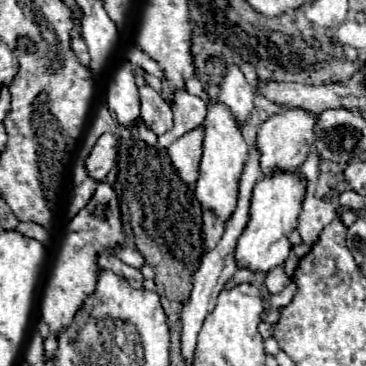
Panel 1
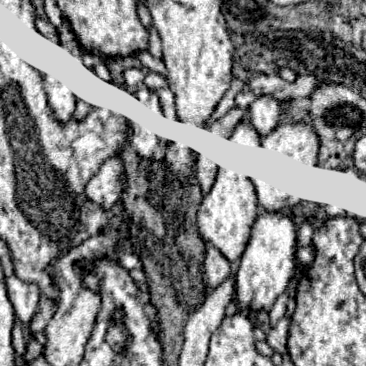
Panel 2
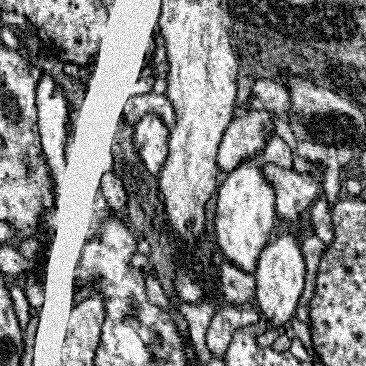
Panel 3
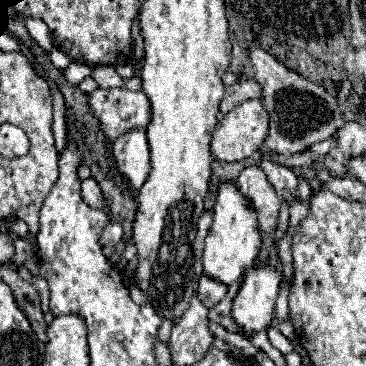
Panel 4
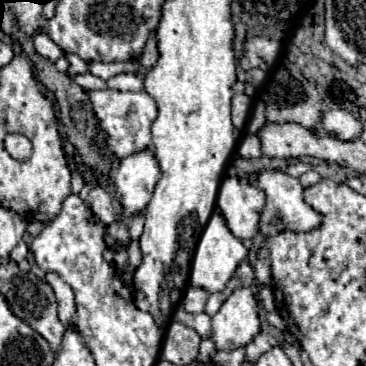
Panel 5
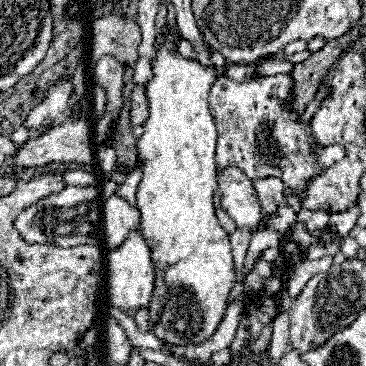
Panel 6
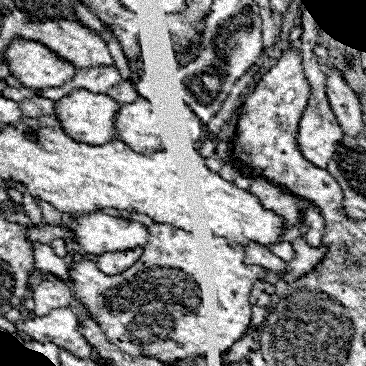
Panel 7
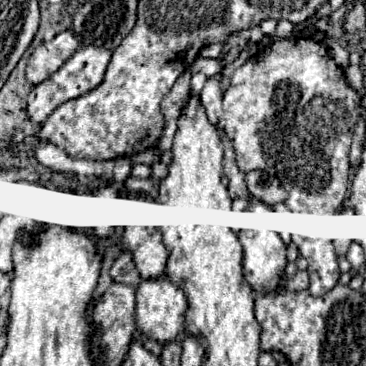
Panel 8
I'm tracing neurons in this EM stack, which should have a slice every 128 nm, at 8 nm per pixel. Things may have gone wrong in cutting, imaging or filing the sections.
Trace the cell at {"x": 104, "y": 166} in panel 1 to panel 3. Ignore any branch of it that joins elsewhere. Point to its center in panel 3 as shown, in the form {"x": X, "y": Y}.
{"x": 112, "y": 187}

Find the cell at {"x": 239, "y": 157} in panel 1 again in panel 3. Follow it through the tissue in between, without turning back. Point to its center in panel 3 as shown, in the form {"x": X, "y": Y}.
{"x": 243, "y": 216}

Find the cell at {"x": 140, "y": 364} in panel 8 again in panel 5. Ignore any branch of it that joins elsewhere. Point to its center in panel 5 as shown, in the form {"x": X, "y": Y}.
{"x": 238, "y": 323}

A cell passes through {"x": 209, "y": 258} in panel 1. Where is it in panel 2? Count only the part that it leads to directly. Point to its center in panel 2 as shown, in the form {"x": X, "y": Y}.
{"x": 201, "y": 325}

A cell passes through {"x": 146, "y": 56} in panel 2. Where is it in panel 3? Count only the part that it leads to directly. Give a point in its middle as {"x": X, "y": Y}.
{"x": 160, "y": 56}

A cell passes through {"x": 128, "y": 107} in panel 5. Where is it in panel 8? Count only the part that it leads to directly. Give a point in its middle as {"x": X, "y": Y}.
{"x": 293, "y": 112}

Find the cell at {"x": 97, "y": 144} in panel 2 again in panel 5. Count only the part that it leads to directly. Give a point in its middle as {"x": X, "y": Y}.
{"x": 34, "y": 190}

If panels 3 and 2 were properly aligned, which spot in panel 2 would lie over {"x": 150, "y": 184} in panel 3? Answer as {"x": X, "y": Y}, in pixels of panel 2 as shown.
{"x": 130, "y": 190}

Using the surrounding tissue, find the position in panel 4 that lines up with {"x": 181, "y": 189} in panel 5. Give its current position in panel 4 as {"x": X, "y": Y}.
{"x": 170, "y": 184}

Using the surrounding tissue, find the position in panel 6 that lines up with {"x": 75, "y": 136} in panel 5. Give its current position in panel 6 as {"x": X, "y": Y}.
{"x": 287, "y": 133}

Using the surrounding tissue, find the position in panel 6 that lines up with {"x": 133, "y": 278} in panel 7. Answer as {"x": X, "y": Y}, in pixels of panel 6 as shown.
{"x": 273, "y": 175}

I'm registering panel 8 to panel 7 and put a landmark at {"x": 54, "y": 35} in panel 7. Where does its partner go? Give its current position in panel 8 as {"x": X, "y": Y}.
{"x": 99, "y": 365}

